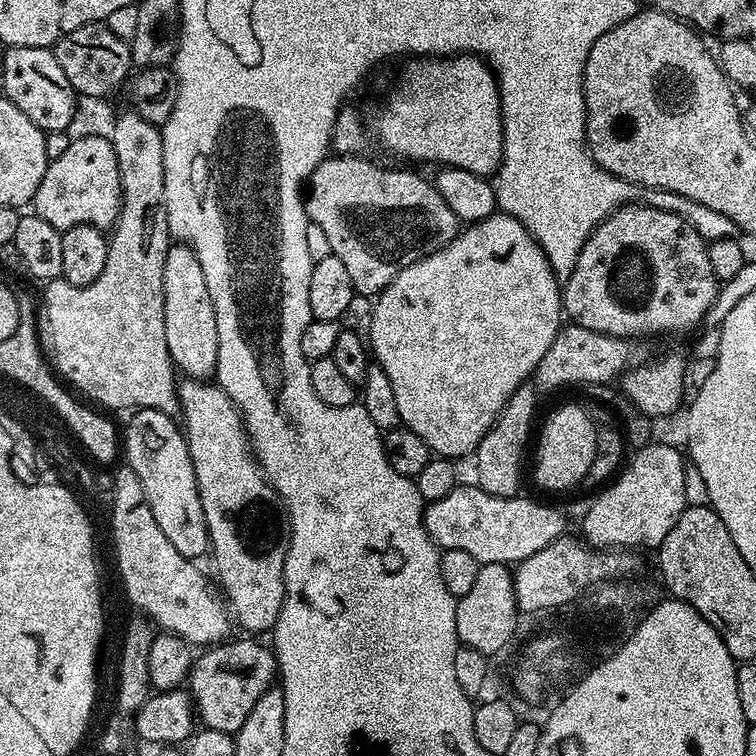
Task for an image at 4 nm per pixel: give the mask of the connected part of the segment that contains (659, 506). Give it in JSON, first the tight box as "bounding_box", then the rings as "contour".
{"bounding_box":[583,442,686,550],"contour":[[[653,442],[645,448],[635,449],[615,479],[603,490],[597,491],[600,493],[585,510],[583,539],[591,547],[601,550],[659,549],[686,507],[685,467],[685,453],[681,449],[679,452],[672,444]]]}

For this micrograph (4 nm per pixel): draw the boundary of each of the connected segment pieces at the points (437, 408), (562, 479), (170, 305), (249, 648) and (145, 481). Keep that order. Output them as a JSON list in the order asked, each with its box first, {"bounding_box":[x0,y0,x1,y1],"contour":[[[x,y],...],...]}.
[{"bounding_box":[366,210,562,458],"contour":[[[499,210],[482,222],[467,225],[442,250],[423,256],[418,262],[403,268],[394,278],[394,282],[390,282],[390,286],[380,291],[373,304],[376,305],[372,308],[372,321],[369,322],[368,334],[366,333],[367,347],[375,363],[379,364],[382,370],[386,370],[390,386],[394,386],[394,399],[398,401],[401,425],[414,430],[414,434],[418,434],[418,438],[422,438],[422,442],[426,442],[426,446],[440,458],[471,457],[475,453],[484,435],[492,428],[492,423],[500,417],[504,403],[514,394],[514,390],[518,390],[535,373],[538,362],[542,362],[546,350],[550,350],[550,342],[554,342],[562,327],[561,281],[557,280],[542,246],[538,246],[526,226],[522,226],[518,218],[507,216]]]},{"bounding_box":[534,404,597,492],"contour":[[[564,404],[554,409],[542,424],[543,420],[538,428],[540,441],[534,444],[536,480],[548,492],[564,492],[576,483],[579,485],[590,470],[590,462],[594,462],[597,425],[588,417],[587,407],[579,408],[576,404]]]},{"bounding_box":[162,242,218,380],"contour":[[[183,242],[169,243],[166,266],[162,270],[166,346],[173,364],[185,377],[208,380],[216,375],[218,362],[218,322],[214,318],[214,302],[202,274],[198,254]]]},{"bounding_box":[186,638,278,734],"contour":[[[232,638],[227,642],[221,642],[201,651],[204,653],[201,656],[199,653],[193,659],[186,684],[192,693],[192,702],[196,709],[196,715],[203,727],[233,734],[239,732],[242,722],[246,722],[246,718],[250,715],[250,710],[254,710],[254,706],[257,705],[258,698],[262,698],[262,694],[266,694],[266,690],[273,687],[275,680],[272,679],[277,679],[278,665],[275,651],[269,645],[267,648],[266,645],[259,644],[256,641],[259,639],[244,639],[248,640],[235,640],[235,638]]]},{"bounding_box":[122,408,209,558],"contour":[[[142,408],[131,413],[132,421],[128,429],[122,432],[122,452],[128,455],[127,467],[136,471],[138,478],[142,478],[142,490],[146,490],[148,504],[154,514],[154,522],[162,526],[162,534],[174,542],[174,546],[183,556],[200,558],[200,555],[209,551],[208,527],[204,521],[204,511],[200,495],[196,489],[196,479],[192,469],[192,459],[188,453],[188,442],[184,439],[183,431],[178,427],[177,421],[157,408]]]}]

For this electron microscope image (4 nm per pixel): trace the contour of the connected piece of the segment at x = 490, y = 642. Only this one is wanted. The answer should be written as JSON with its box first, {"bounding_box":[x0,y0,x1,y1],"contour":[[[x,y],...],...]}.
{"bounding_box":[456,564,516,657],"contour":[[[482,564],[478,570],[478,579],[474,581],[474,587],[466,595],[459,597],[456,602],[456,639],[465,648],[478,650],[486,657],[495,657],[495,652],[500,652],[512,640],[516,632],[516,595],[514,594],[514,572],[506,564]]]}

